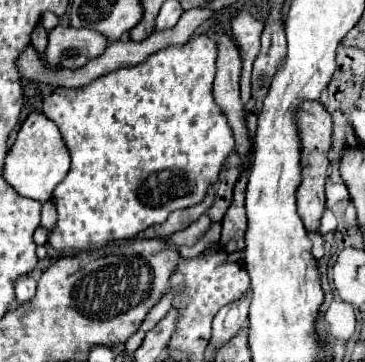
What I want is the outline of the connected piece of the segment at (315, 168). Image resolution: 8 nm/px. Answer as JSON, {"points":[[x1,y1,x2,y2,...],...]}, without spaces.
{"points":[[318,100,308,102,308,104,312,104,310,112,304,106,300,106,296,110,296,126,298,126,300,142,302,142,302,184,296,190,296,204,298,204,298,214,304,220,306,230,316,232,320,226,320,218,322,218,322,210,324,210,324,202,326,202,324,184,326,184,326,176,328,176,328,150,330,150,330,142,332,142,332,118]]}

